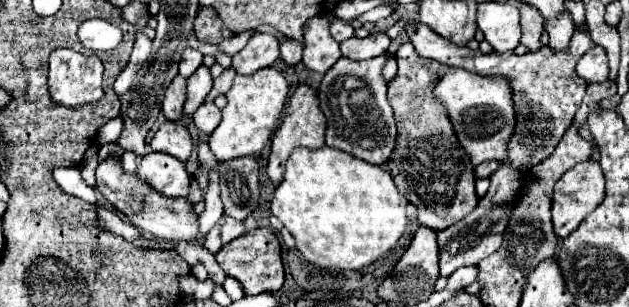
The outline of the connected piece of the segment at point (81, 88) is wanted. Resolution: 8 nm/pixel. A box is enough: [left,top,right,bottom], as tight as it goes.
[48,49,102,105]

